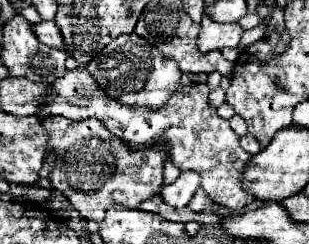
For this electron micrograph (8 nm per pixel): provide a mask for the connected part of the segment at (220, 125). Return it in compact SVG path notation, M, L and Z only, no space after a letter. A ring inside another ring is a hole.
M67 71L63 77L53 81L53 95L47 99L47 105L39 111L39 117L47 115L63 115L69 119L89 119L95 117L111 129L117 137L127 141L133 147L153 145L159 141L169 143L169 157L181 169L193 169L201 173L201 185L217 205L227 205L227 209L239 211L243 205L255 201L243 189L243 169L251 155L241 149L239 135L229 127L229 121L217 115L207 103L207 85L193 83L191 87L181 87L171 95L171 101L163 109L147 109L147 107L131 107L123 105L115 99L105 97L105 93L97 87L95 79L85 71Z

